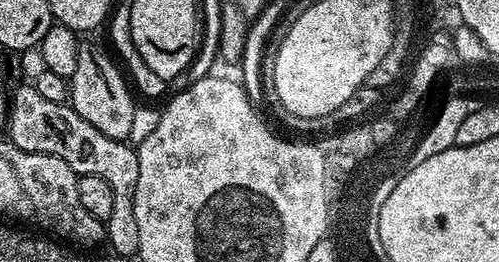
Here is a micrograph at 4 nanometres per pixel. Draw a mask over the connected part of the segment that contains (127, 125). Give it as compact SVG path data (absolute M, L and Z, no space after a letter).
M80 44L77 71L73 71L69 78L69 104L77 111L77 115L81 115L81 119L85 119L85 123L93 123L101 135L127 141L133 131L133 111L137 108L137 101L131 98L133 89L124 70L116 64L112 54L108 53L95 45Z

